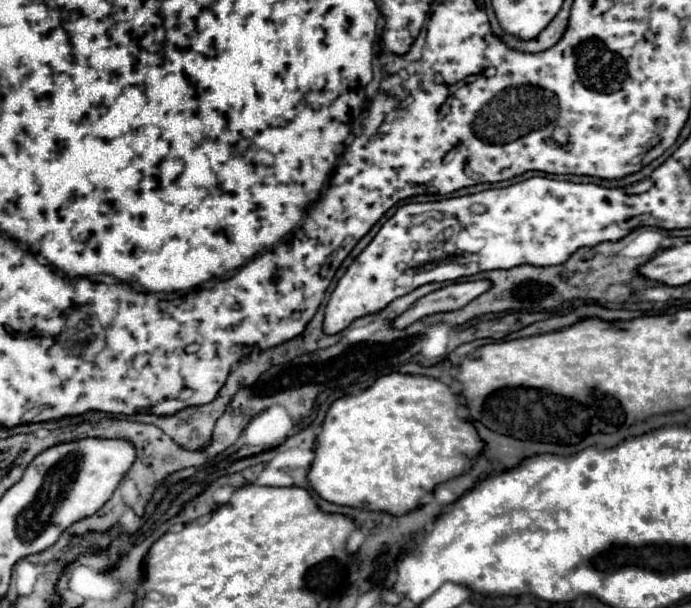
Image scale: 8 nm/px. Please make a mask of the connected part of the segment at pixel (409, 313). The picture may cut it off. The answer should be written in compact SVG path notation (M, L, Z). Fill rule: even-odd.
M466 281L466 283L454 283L448 287L442 287L438 291L432 291L430 295L418 299L414 305L410 305L404 313L400 313L396 319L390 321L394 329L406 329L414 321L442 311L456 311L482 295L490 289L488 281Z

